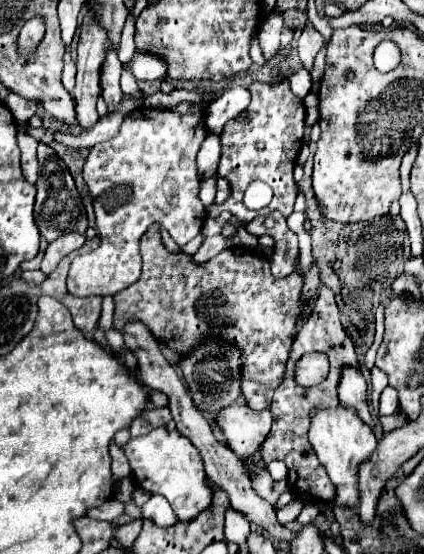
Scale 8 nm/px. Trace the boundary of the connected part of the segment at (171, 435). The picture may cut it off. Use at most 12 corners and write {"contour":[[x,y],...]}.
{"contour":[[160,426],[130,438],[137,484],[178,520],[210,508],[200,452]]}

